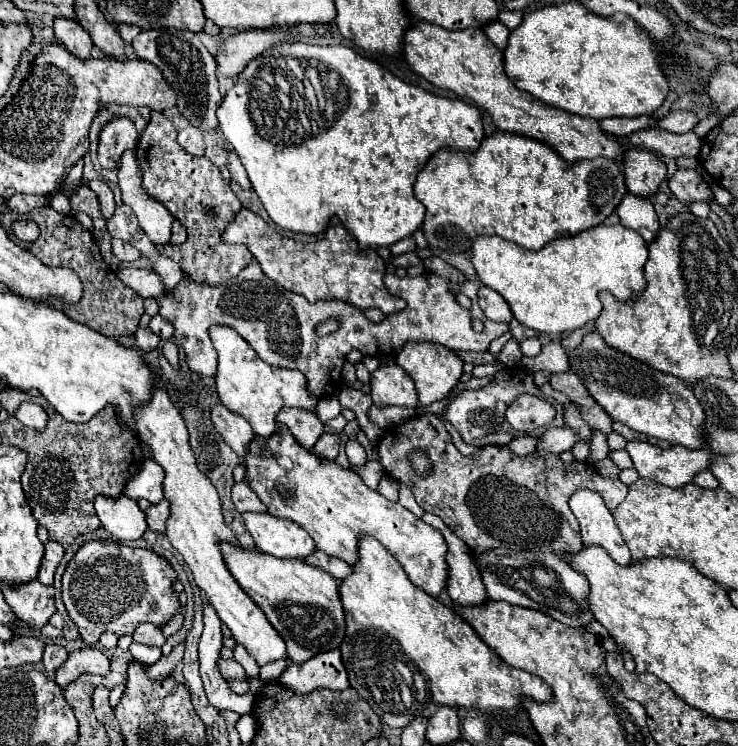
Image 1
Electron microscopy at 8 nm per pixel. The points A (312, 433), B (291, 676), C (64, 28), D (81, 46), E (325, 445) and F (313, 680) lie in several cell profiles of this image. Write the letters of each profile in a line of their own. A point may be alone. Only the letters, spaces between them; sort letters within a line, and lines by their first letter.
A
B F
C D
E

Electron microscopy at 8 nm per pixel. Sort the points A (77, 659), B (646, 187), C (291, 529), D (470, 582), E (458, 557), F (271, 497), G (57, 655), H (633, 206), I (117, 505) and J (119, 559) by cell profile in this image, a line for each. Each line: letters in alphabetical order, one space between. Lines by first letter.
A
B
C
D E
F
G
H
I
J

